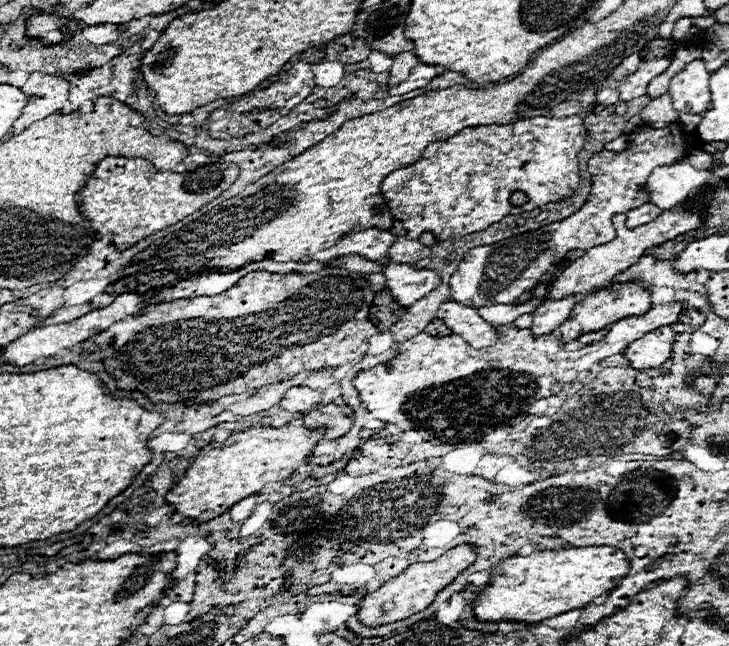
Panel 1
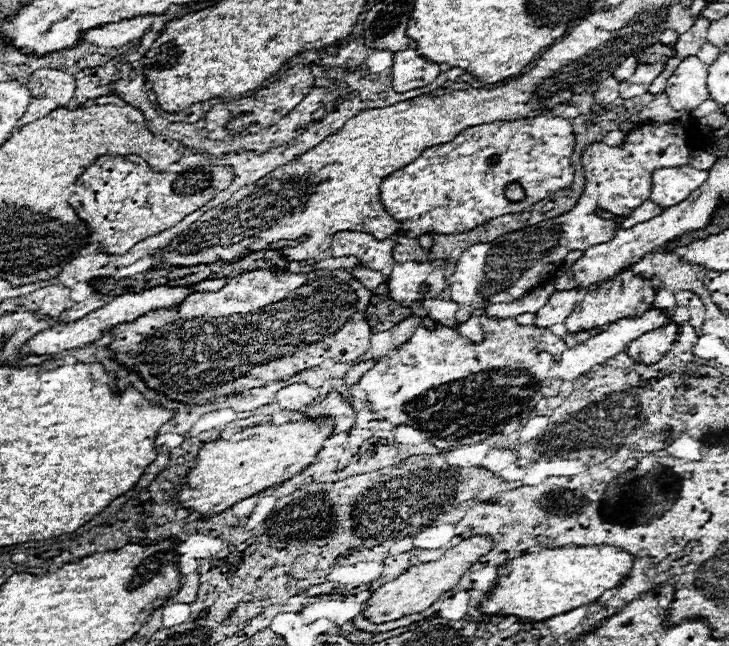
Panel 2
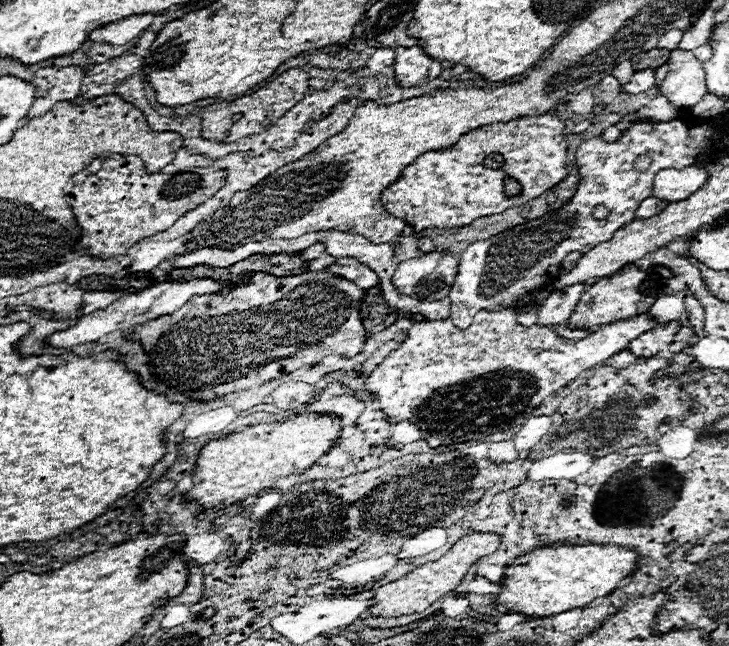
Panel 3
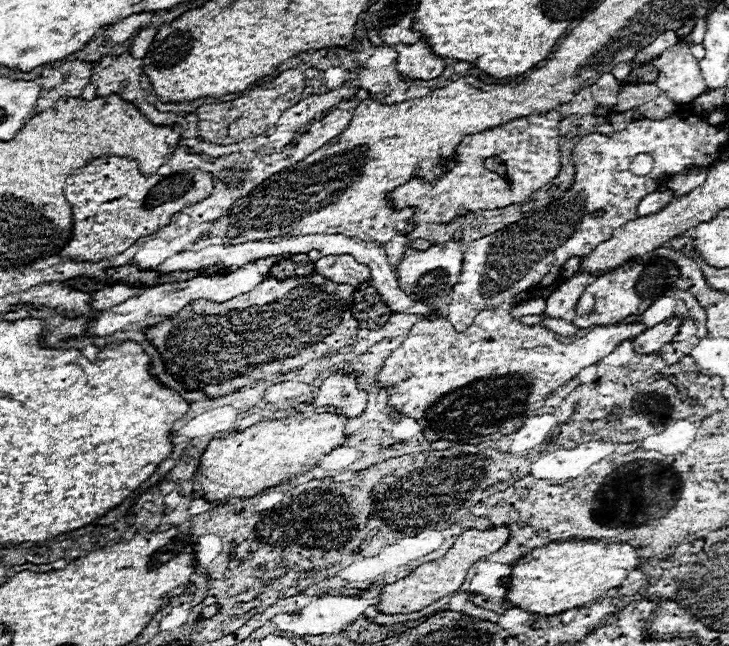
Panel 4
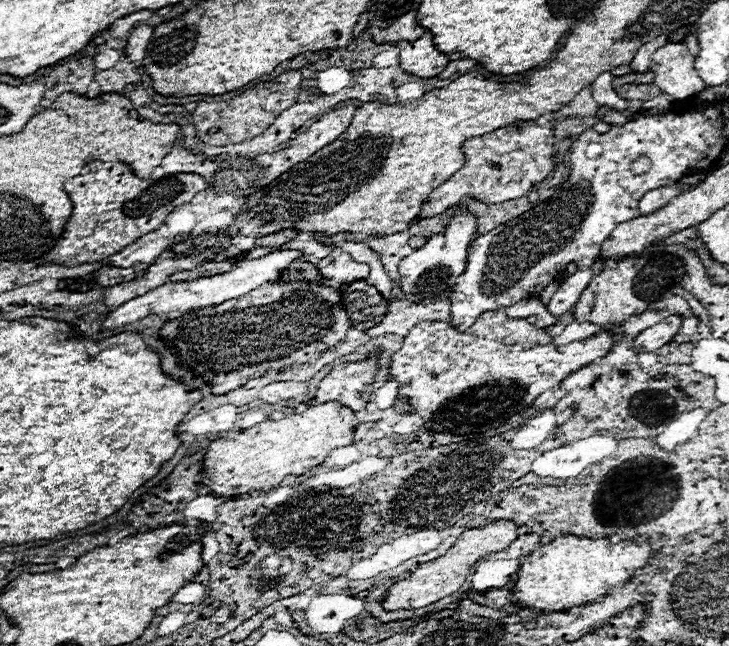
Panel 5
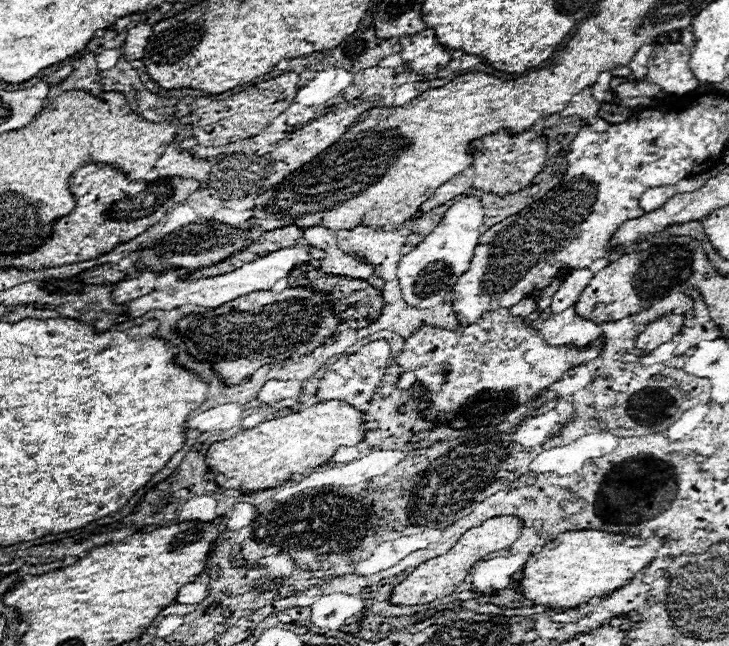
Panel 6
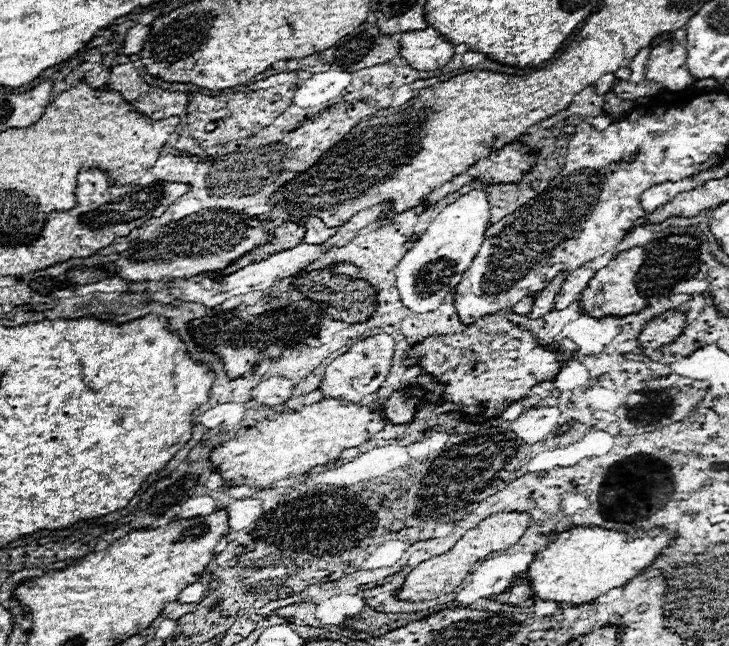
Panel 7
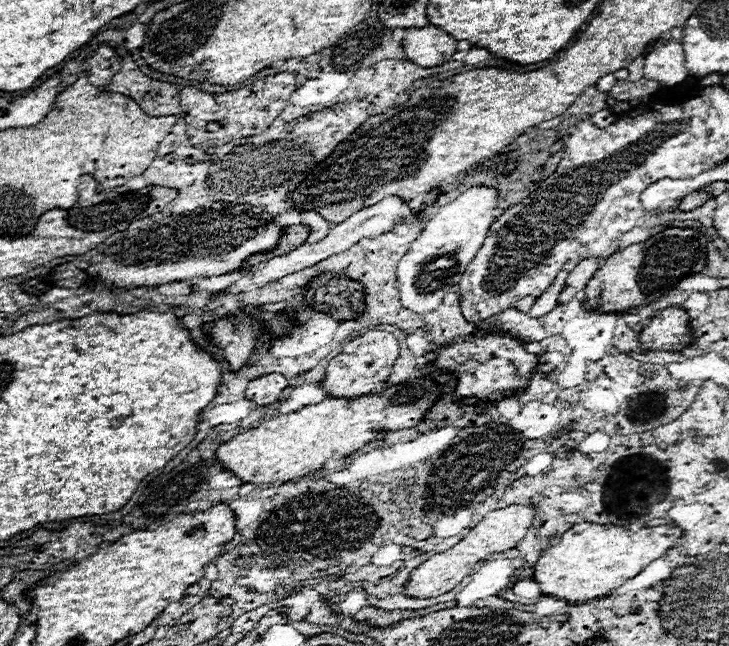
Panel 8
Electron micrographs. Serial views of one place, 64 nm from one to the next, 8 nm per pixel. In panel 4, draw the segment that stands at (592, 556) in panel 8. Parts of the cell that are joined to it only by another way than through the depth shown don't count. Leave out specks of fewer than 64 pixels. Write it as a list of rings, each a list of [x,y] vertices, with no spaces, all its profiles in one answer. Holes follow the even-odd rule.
[[[552,542],[522,556],[512,572],[504,600],[510,608],[520,608],[532,614],[560,614],[570,608],[580,608],[588,602],[604,598],[608,590],[618,588],[634,566],[640,564],[638,550],[630,544],[608,542]]]

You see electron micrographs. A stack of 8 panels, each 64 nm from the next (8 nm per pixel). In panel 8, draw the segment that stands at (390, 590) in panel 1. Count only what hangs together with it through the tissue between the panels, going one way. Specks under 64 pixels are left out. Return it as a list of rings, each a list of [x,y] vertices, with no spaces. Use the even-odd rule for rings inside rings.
[[[506,506],[502,510],[492,510],[480,520],[468,536],[464,536],[454,548],[434,554],[430,560],[422,562],[412,574],[410,580],[404,584],[404,594],[412,598],[434,598],[444,592],[450,592],[456,588],[468,574],[472,574],[472,568],[480,560],[488,560],[496,552],[504,552],[514,548],[528,532],[534,520],[534,508],[532,506]]]

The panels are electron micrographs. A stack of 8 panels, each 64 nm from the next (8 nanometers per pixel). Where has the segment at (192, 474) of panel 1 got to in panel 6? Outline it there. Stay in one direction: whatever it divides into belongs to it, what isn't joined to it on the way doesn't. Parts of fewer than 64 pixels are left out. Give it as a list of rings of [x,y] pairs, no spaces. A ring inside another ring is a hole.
[[[324,400],[304,412],[292,412],[260,422],[228,440],[214,442],[208,450],[208,470],[222,490],[268,490],[284,484],[292,474],[306,474],[326,464],[338,446],[356,446],[364,440],[362,412],[340,400]]]

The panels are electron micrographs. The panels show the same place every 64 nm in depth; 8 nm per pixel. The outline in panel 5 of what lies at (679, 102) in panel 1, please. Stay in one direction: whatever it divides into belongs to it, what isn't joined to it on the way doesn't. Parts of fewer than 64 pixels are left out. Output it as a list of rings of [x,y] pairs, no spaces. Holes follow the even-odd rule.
[[[666,44],[662,48],[658,48],[652,56],[652,62],[650,62],[650,70],[654,72],[654,84],[666,92],[672,100],[686,100],[690,96],[696,96],[700,94],[706,86],[704,82],[700,80],[696,68],[694,68],[694,56],[688,52],[688,48],[684,44]]]

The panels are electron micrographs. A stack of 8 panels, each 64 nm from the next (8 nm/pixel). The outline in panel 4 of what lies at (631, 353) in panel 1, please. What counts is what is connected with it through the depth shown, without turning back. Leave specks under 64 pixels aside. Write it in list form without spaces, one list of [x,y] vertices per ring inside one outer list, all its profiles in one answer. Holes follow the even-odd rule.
[[[670,318],[670,322],[662,322],[658,326],[648,328],[646,332],[638,334],[632,340],[634,352],[636,354],[652,354],[652,352],[660,352],[664,348],[664,344],[672,342],[672,338],[678,334],[682,320],[680,318]]]

